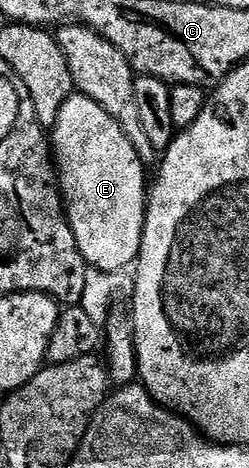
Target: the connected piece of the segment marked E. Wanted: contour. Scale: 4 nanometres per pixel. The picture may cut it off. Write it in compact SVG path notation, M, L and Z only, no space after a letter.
M75 92L65 100L61 112L57 116L53 129L49 134L49 141L53 147L53 161L57 167L57 181L59 193L63 195L63 204L67 212L67 222L71 225L73 236L77 240L77 248L81 256L87 261L88 267L96 270L126 270L138 259L141 240L143 239L143 226L147 219L147 199L149 197L149 174L145 171L145 164L137 156L133 144L125 136L125 132L111 117L101 109L96 102L89 100L84 94Z

